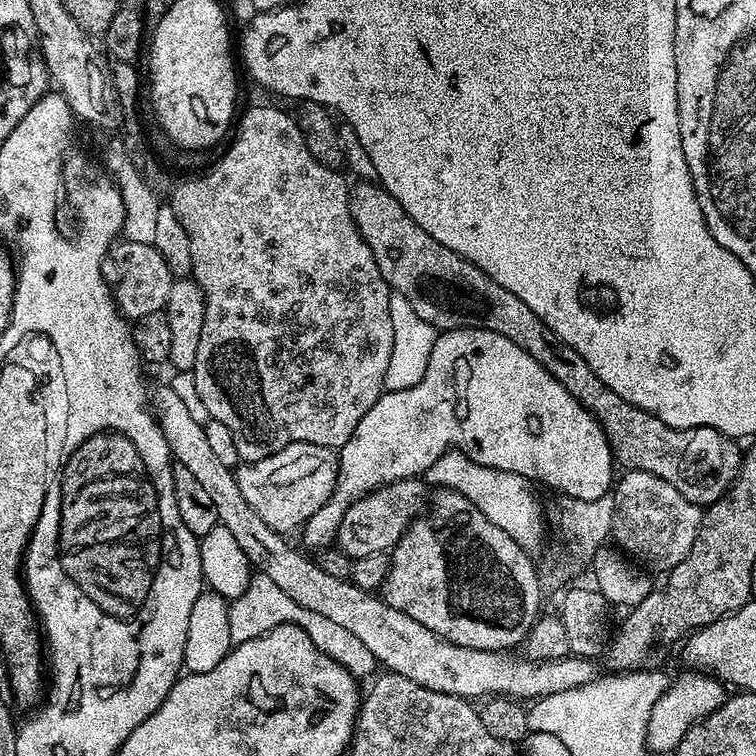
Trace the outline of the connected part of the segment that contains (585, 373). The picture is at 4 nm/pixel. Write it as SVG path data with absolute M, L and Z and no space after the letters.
M371 183L351 185L348 209L354 218L360 237L364 239L366 246L370 246L370 254L374 254L374 262L378 262L378 270L382 270L382 278L386 278L389 289L411 300L414 312L420 318L431 320L437 330L485 328L502 334L502 338L510 338L514 346L522 346L522 350L526 350L526 354L530 354L530 358L534 358L538 366L542 366L551 376L558 378L558 382L562 382L562 386L570 390L573 398L592 413L593 418L602 426L608 444L612 447L613 461L619 467L621 464L621 469L654 474L662 478L662 482L670 482L670 486L674 486L674 490L678 490L682 498L701 506L713 504L718 498L722 498L724 491L735 482L740 469L742 452L739 447L736 449L737 441L733 437L723 436L713 428L671 428L658 418L654 418L654 414L638 410L638 406L626 402L626 398L618 398L618 394L614 394L614 390L610 390L610 386L606 386L606 382L602 382L602 378L598 378L598 374L594 374L594 370L586 366L586 358L582 358L578 350L563 344L552 333L550 326L546 326L542 318L538 318L538 314L534 314L534 310L530 310L526 302L522 302L522 298L510 294L506 286L498 286L494 278L490 278L485 272L478 270L478 266L454 254L454 250L446 250L442 242L434 242L434 238L430 238L430 234L426 234L426 230L422 230L422 226L418 226L418 222L414 222L414 218L410 218L410 214L402 210L402 206L398 206L396 199L387 190L381 188L379 183Z

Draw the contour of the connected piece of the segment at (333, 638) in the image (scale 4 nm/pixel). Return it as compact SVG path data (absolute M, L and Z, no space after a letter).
M256 574L249 579L244 593L229 603L228 617L233 645L250 642L250 638L264 636L270 630L283 624L296 624L302 630L306 630L306 634L318 646L318 650L322 650L328 656L342 658L344 667L353 676L363 678L369 675L368 677L371 677L377 671L377 660L374 654L362 644L361 639L350 634L345 627L338 626L333 619L326 618L323 614L316 614L314 610L306 610L306 606L298 606L294 598L289 598L276 583L270 582L270 578L265 576Z

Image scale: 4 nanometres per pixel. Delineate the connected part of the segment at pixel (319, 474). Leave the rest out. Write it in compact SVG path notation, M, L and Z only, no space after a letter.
M294 442L261 460L241 463L235 473L238 490L242 490L242 498L250 502L250 510L254 510L254 514L258 514L258 518L262 518L262 522L266 522L266 526L270 526L275 532L289 534L295 528L296 531L303 529L304 523L318 514L322 506L326 506L330 494L336 489L339 470L340 457L333 449L314 446L310 442Z

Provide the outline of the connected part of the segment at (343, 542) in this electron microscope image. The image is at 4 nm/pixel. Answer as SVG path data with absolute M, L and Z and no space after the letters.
M413 478L411 480L399 480L393 484L383 484L380 488L374 489L373 492L366 493L360 500L354 501L346 510L346 514L336 531L335 543L338 545L339 551L349 558L357 558L359 556L378 554L379 552L388 552L395 548L396 543L407 534L408 527L414 521L421 519L422 513L426 508L424 491L426 491L426 485L423 479Z

